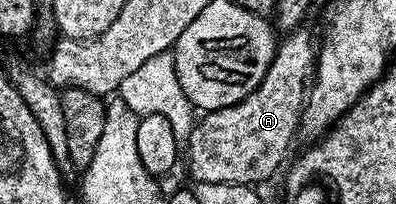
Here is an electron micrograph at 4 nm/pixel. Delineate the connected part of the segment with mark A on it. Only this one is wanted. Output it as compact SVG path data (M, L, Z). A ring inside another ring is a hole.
M294 30L284 37L285 41L282 39L278 43L277 50L273 54L273 61L271 66L265 72L265 77L263 82L259 82L259 86L255 90L251 90L251 94L247 94L247 98L243 98L235 106L227 106L226 108L220 108L214 112L206 112L194 123L193 132L190 134L187 143L183 148L183 156L189 159L189 172L194 176L194 181L197 184L203 183L237 183L237 184L246 184L250 186L260 186L259 184L263 183L264 180L269 180L277 171L282 168L286 163L285 155L289 152L289 147L293 144L293 139L298 139L299 129L301 127L301 112L305 109L305 97L313 83L313 77L315 75L315 65L317 63L317 49L318 45L315 43L315 40L312 40L309 36L304 36L304 31Z

